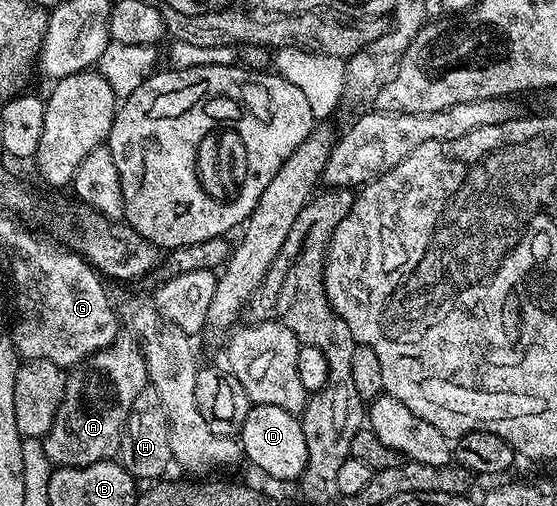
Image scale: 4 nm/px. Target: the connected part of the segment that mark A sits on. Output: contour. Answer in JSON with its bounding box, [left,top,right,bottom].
[44,341,148,467]

